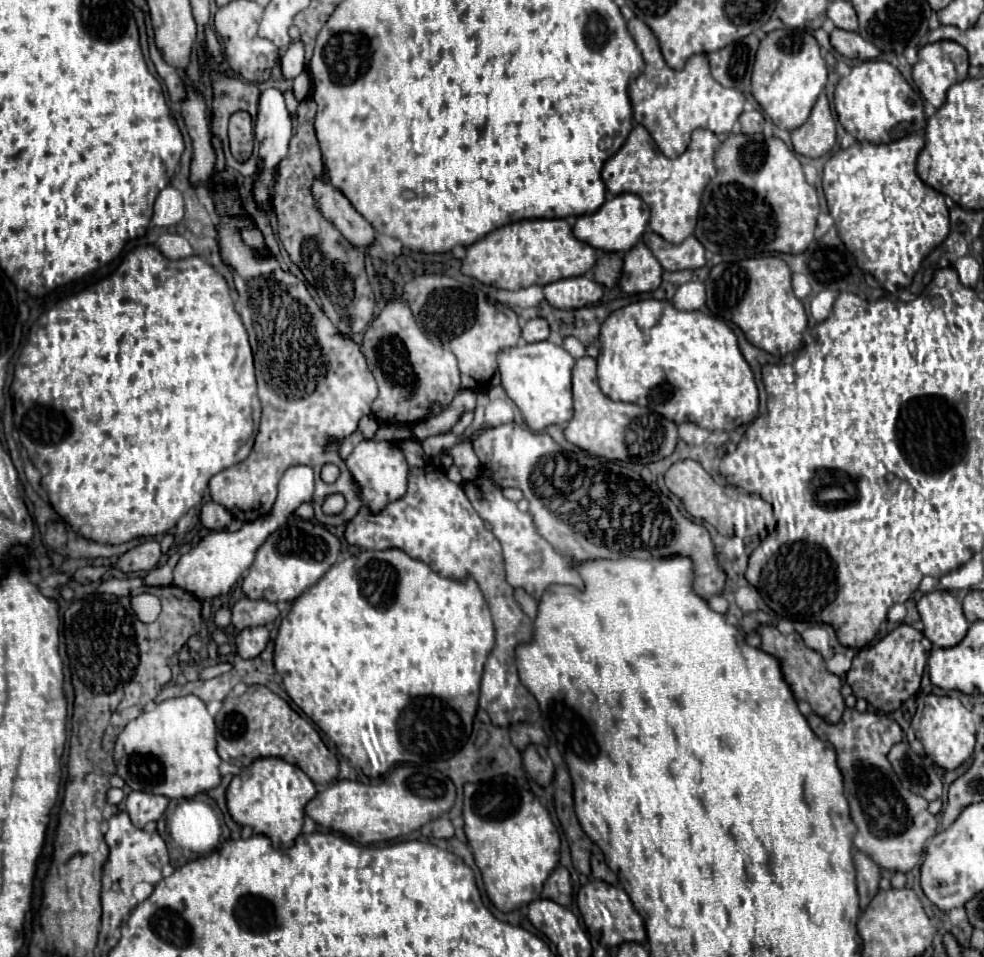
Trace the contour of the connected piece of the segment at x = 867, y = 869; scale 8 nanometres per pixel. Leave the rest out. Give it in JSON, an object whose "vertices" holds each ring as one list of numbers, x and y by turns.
{"vertices":[[855,851,853,861,855,861,855,869,857,869,857,891,861,897,861,909,865,909,867,903,879,891,881,875,879,875,877,863,873,863,873,859,869,859,869,855,865,855,863,851]]}

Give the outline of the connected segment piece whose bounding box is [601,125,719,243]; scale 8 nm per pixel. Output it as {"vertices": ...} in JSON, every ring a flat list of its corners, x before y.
{"vertices":[[635,125,629,133,625,145,605,161,601,177,611,193,635,193,639,195,651,209,649,227,661,235,669,243,681,243,689,235,693,235,699,203,705,185,715,175,713,153,719,147,719,139,715,133,697,129,693,139,683,155,677,159,667,159,651,139,649,131,643,125]]}

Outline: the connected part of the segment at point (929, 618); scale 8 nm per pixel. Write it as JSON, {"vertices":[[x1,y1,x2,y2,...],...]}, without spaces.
{"vertices":[[931,591,917,603,925,637,937,647,955,647,967,635,961,603,949,591]]}

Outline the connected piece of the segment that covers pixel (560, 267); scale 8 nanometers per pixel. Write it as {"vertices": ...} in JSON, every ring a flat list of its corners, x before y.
{"vertices":[[525,219,499,227,467,247,461,273,485,285,519,291,531,285,547,285,569,275,583,275,595,265,595,249,575,239,565,219]]}

